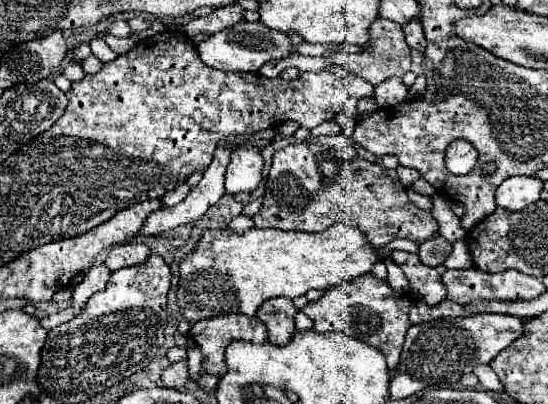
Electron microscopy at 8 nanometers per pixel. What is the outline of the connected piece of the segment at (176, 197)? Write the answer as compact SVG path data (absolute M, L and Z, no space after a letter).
M185 182L181 188L165 194L165 196L163 196L163 204L165 204L165 206L175 206L175 204L179 204L187 194L189 194L189 184Z

